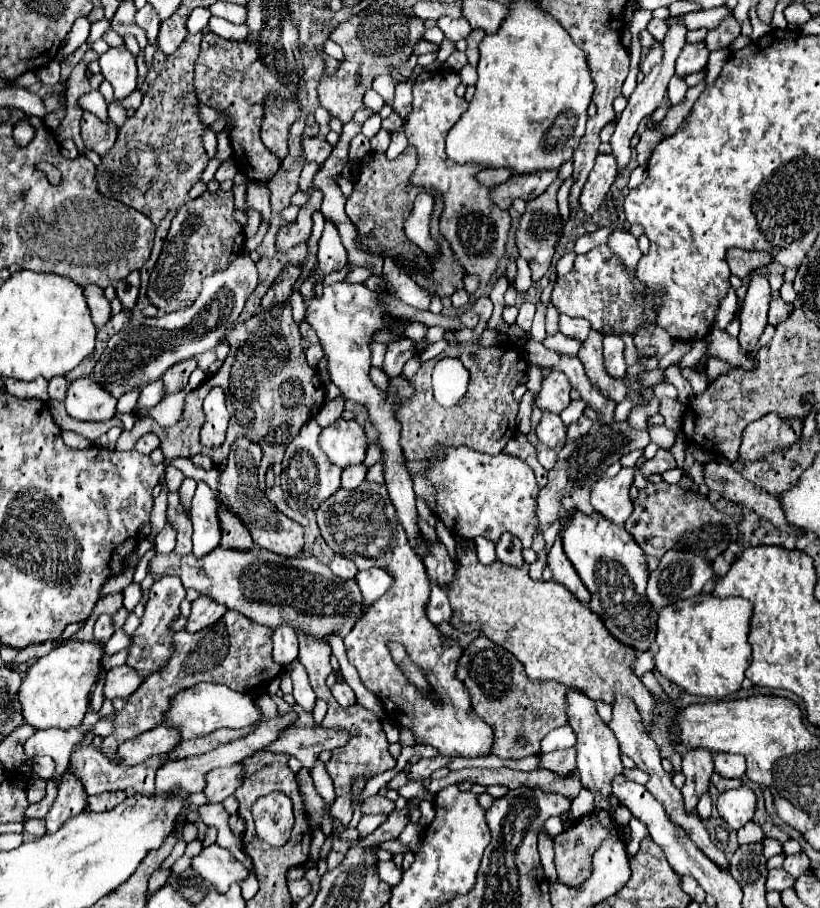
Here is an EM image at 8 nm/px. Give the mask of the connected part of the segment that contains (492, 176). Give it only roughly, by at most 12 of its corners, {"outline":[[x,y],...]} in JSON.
{"outline":[[484,168],[478,172],[478,184],[490,188],[506,182],[508,168]]}

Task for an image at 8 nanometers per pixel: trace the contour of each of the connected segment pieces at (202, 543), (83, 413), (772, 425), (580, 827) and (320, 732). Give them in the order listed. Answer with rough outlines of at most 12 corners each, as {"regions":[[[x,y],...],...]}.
{"regions":[[[200,480],[190,506],[194,556],[220,546],[218,500]],[[90,378],[68,386],[76,420],[110,420],[116,398]],[[774,412],[746,426],[738,462],[754,462],[800,440],[802,420]],[[588,814],[554,838],[558,880],[578,886],[610,828]],[[290,726],[270,752],[312,768],[322,750],[348,742],[346,732]]]}

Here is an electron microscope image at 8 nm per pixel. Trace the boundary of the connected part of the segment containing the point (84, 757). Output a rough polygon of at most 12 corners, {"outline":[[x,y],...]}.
{"outline":[[92,744],[76,750],[64,774],[88,794],[154,794],[154,774],[168,754],[120,768]]}

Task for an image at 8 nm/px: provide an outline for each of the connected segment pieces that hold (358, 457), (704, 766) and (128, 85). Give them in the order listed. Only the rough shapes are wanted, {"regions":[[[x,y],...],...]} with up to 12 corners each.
{"regions":[[[358,422],[322,430],[320,448],[340,468],[362,464],[366,436]],[[706,748],[682,752],[684,806],[694,812],[714,774]],[[124,46],[98,62],[116,98],[136,90],[136,60]]]}

